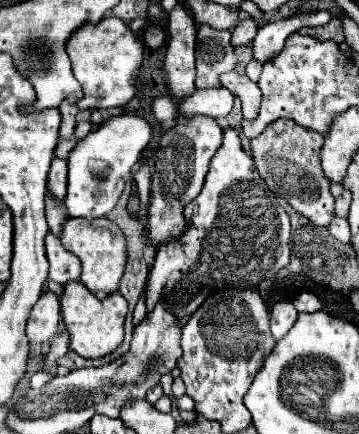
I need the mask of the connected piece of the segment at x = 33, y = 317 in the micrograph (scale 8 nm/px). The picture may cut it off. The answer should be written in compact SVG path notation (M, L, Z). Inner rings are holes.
M43 292L41 298L35 302L29 320L27 320L27 338L31 344L45 344L49 342L59 324L59 298L53 292Z

